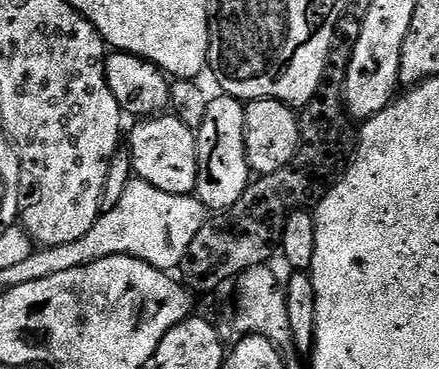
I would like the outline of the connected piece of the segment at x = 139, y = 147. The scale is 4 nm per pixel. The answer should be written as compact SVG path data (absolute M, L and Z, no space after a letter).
M158 114L134 124L137 125L133 133L127 136L127 151L133 161L136 179L146 180L159 190L167 190L167 194L194 195L203 172L199 166L196 131L184 125L174 114Z

